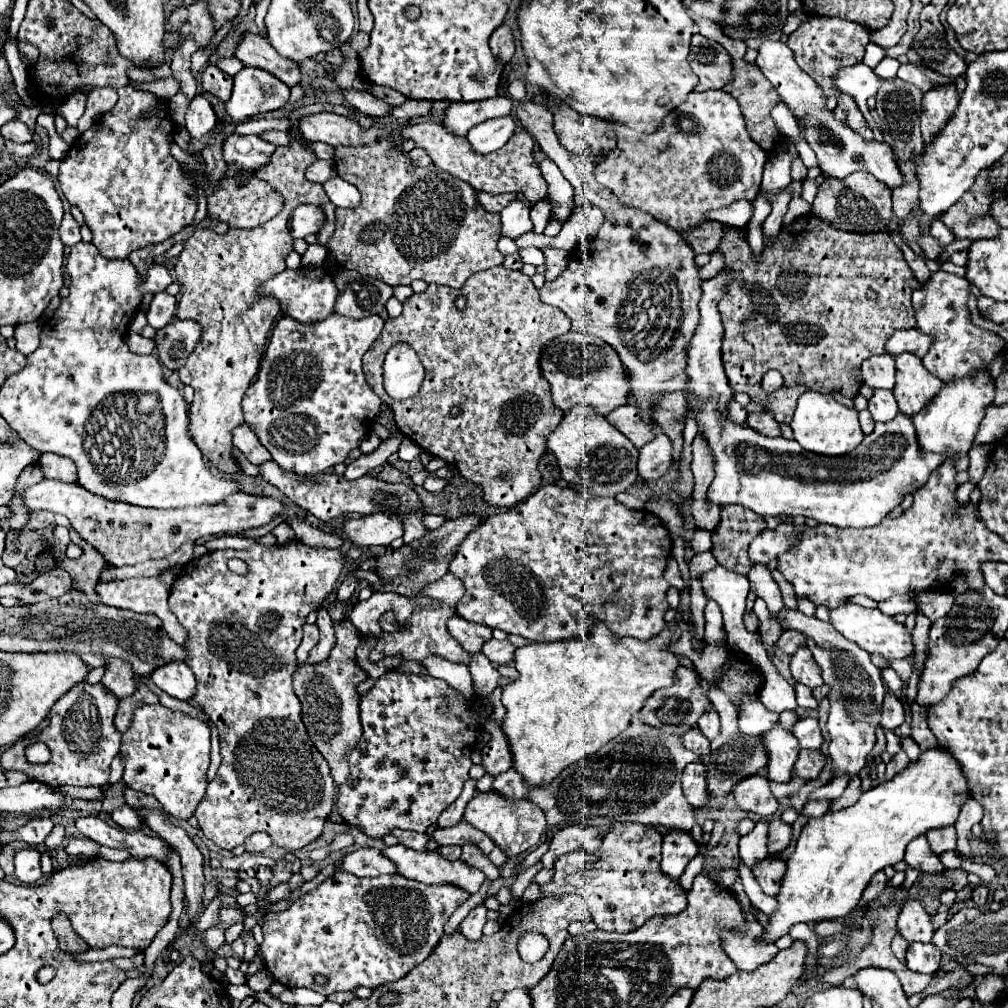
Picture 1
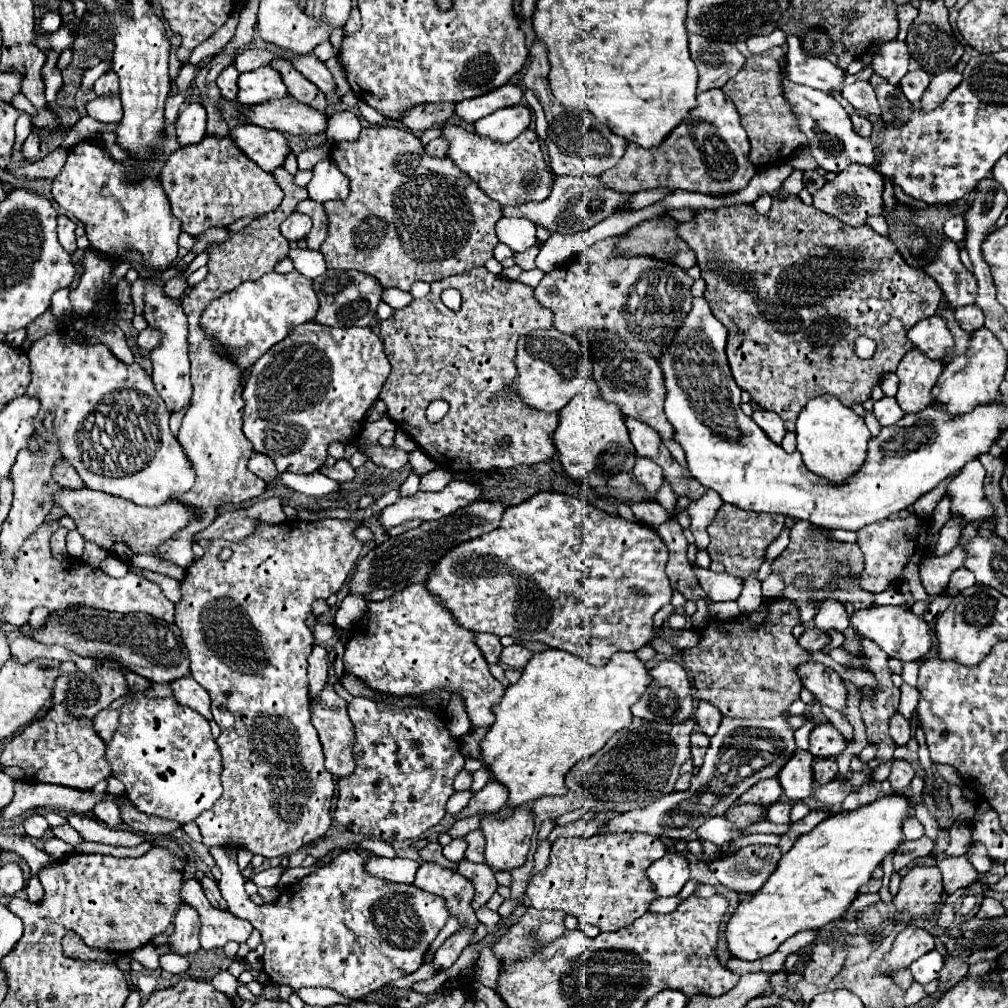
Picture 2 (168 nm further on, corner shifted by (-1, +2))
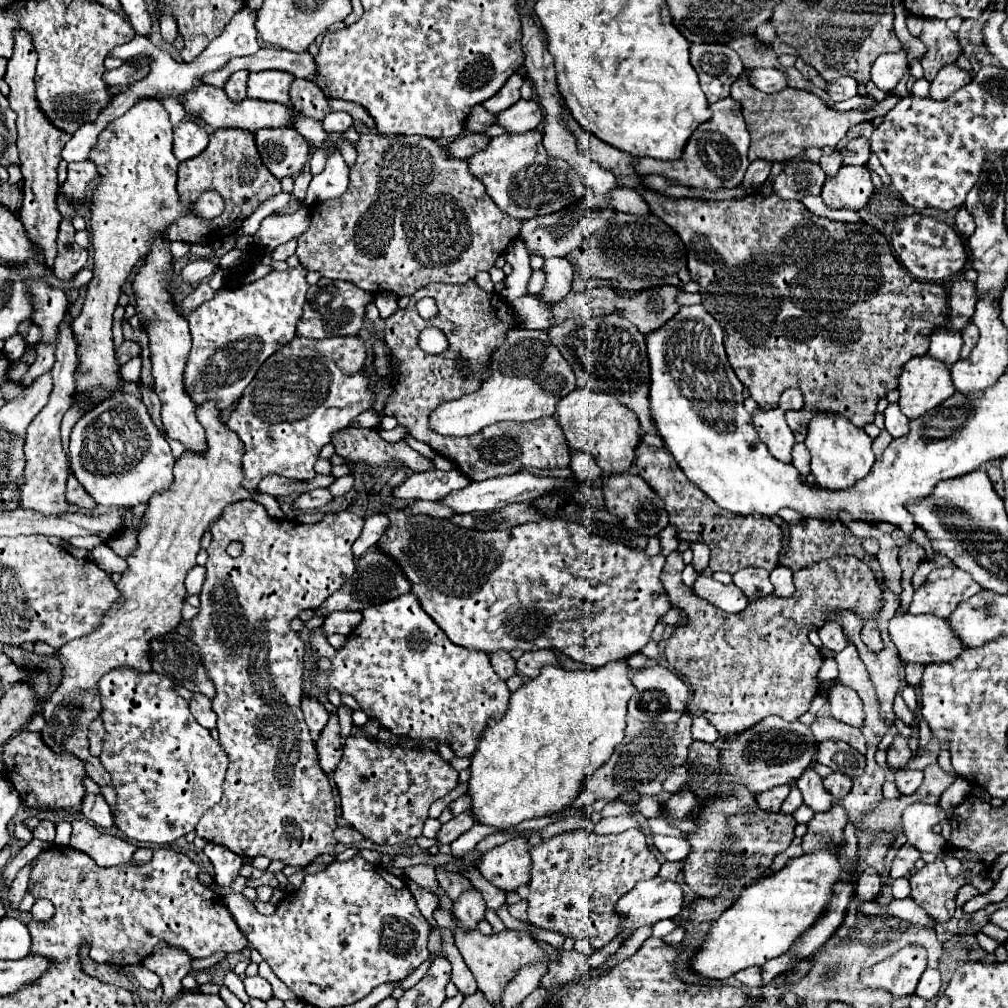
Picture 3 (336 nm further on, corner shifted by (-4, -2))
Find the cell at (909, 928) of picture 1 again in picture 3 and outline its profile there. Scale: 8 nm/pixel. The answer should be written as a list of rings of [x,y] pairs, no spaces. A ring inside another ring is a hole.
[[[907,945],[893,957],[861,971],[861,983],[867,987],[887,989],[893,997],[903,997],[915,991],[921,973],[927,967],[927,949]]]

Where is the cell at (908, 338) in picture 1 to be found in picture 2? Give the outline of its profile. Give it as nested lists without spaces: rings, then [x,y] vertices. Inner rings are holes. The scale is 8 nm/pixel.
[[[940,315],[916,323],[908,331],[908,339],[916,343],[916,347],[930,359],[944,359],[952,355],[954,349],[954,337],[946,327],[946,319],[942,319]]]

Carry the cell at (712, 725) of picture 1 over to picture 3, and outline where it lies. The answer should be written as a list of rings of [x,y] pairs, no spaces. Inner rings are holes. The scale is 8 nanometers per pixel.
[[[693,717],[693,739],[705,741],[705,743],[715,743],[719,739],[719,733],[713,723],[705,717]]]

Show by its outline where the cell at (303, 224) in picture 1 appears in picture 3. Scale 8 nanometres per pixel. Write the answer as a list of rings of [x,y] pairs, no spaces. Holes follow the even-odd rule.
[[[301,207],[293,215],[269,215],[261,221],[261,227],[257,235],[253,236],[254,243],[259,243],[259,247],[273,251],[277,245],[287,243],[301,233],[305,233],[311,225],[309,219],[309,209]]]

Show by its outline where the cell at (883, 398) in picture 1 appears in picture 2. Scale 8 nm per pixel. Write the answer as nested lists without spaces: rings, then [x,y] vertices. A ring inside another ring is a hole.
[[[882,397],[874,403],[874,415],[882,427],[888,427],[900,421],[904,417],[904,411],[898,407],[898,401],[894,397]]]

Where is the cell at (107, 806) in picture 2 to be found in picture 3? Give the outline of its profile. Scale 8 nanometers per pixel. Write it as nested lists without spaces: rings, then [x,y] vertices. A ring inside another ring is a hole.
[[[87,795],[87,797],[83,799],[83,809],[81,809],[81,813],[83,813],[89,821],[93,821],[95,825],[99,825],[99,827],[103,827],[103,829],[113,827],[113,813],[111,813],[107,801],[103,799],[103,795]]]

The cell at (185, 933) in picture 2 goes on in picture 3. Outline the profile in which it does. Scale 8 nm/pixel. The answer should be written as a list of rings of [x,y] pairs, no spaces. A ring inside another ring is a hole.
[[[161,947],[143,959],[143,965],[155,971],[163,981],[163,1001],[169,1001],[181,991],[181,979],[191,971],[193,957],[181,947]]]

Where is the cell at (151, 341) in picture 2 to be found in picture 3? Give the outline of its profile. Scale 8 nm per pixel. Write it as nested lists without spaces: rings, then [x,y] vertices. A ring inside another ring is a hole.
[[[123,341],[123,345],[117,349],[117,361],[121,365],[127,363],[135,355],[141,355],[141,345],[137,341]]]

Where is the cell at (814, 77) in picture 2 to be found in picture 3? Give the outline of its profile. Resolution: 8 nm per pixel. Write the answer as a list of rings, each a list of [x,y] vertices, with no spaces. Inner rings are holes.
[[[753,69],[753,75],[751,75],[751,83],[765,91],[765,93],[777,93],[781,91],[783,87],[787,87],[787,77],[783,71],[779,69]]]

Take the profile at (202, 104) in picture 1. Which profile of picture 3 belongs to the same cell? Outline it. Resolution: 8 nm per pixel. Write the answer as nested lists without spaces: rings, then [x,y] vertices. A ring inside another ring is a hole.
[[[183,121],[175,127],[175,141],[173,141],[173,153],[179,161],[191,159],[199,155],[209,143],[209,135],[205,129],[195,121]]]

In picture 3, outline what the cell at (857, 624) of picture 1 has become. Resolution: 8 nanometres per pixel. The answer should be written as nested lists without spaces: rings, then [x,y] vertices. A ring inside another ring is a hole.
[[[897,613],[889,621],[889,639],[897,647],[897,653],[903,663],[941,663],[953,661],[965,647],[961,647],[959,639],[949,631],[945,619],[937,619],[935,615],[911,615],[911,613]]]

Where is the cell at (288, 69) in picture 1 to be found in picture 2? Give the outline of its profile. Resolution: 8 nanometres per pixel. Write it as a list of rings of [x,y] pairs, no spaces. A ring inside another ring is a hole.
[[[274,59],[270,63],[278,73],[282,73],[282,79],[288,87],[288,95],[292,95],[296,101],[304,103],[304,105],[310,105],[312,99],[318,95],[318,87],[314,87],[314,83],[310,83],[304,75],[300,75],[292,65],[290,61],[286,63],[284,59]]]

